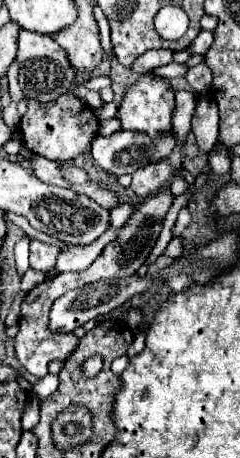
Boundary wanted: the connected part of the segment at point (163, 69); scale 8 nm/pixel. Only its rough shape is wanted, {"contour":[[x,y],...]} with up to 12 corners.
{"contour":[[176,62],[155,68],[156,76],[174,79],[184,76],[188,68]]}

